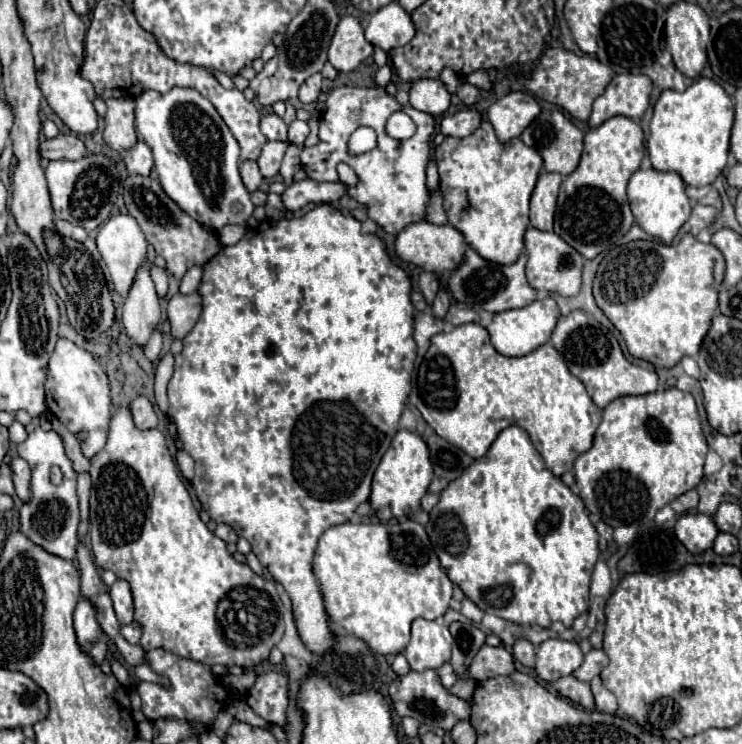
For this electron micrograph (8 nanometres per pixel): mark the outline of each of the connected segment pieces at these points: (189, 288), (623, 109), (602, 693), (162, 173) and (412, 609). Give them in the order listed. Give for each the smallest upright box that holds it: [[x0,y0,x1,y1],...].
[[179,265,203,295],[589,73,651,127],[591,677,617,713],[135,87,255,231],[313,519,453,655]]

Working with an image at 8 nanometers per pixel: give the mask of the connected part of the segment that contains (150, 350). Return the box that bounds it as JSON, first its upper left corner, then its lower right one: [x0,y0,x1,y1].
[145,331,161,363]

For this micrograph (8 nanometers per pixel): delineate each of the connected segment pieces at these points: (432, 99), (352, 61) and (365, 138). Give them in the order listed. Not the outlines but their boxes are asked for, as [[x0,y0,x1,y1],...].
[[409,79,449,115],[329,15,373,73],[349,127,377,155]]

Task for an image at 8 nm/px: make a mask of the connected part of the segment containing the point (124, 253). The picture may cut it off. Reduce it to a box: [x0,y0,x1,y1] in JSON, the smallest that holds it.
[97,213,147,295]

